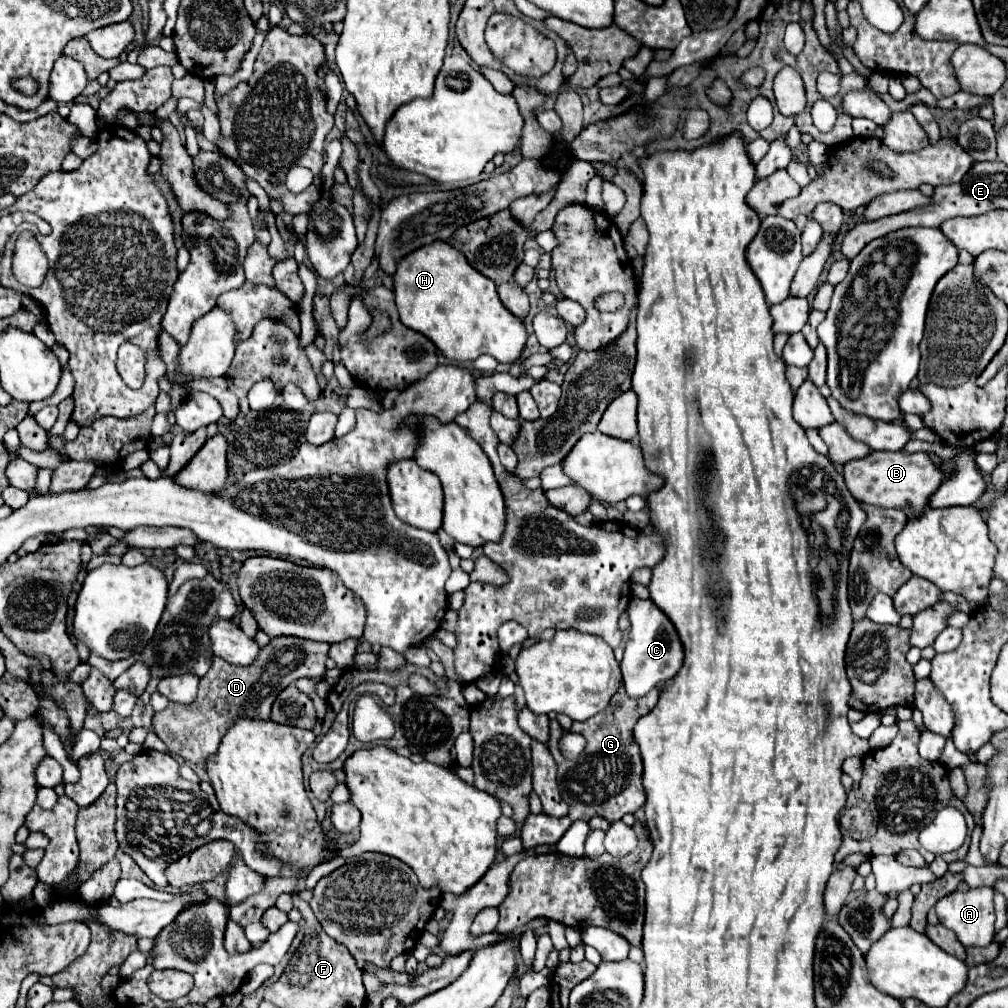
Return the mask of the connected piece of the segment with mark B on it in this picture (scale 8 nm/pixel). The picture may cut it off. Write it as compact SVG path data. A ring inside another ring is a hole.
M870 452L868 458L852 460L844 464L844 480L848 490L858 502L874 504L882 508L904 508L906 504L916 506L916 514L922 512L928 498L944 482L946 474L928 458L926 452Z

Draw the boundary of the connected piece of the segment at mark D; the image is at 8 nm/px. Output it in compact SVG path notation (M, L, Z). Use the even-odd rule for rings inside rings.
M292 636L272 638L268 646L260 648L260 654L256 656L256 662L252 662L252 666L232 666L230 662L214 656L208 674L200 678L196 702L190 702L190 706L170 702L168 708L152 716L156 736L168 746L170 752L180 754L192 764L204 766L204 760L218 750L220 738L236 720L236 716L270 718L270 708L276 696L302 676L320 680L326 674L326 660L328 644Z

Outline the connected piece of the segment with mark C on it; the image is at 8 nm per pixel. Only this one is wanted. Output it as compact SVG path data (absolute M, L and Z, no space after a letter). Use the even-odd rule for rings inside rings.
M632 598L628 604L628 614L630 614L632 628L630 628L630 638L628 638L620 666L622 666L624 688L626 688L628 696L642 698L654 686L674 678L674 674L682 666L684 650L682 650L682 642L672 626L672 622L668 620L668 616L662 610L658 610L658 606L652 600Z

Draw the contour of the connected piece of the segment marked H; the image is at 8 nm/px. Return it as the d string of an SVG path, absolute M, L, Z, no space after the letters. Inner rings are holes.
M436 240L404 256L400 260L400 266L396 266L396 274L392 276L392 280L394 280L396 308L402 324L428 336L446 358L466 362L476 360L480 354L490 354L498 362L512 364L522 354L526 344L524 324L502 306L496 294L496 284L490 278L484 278L484 274L476 274L476 270L468 266L468 260L464 260L460 250L452 250L448 242Z

